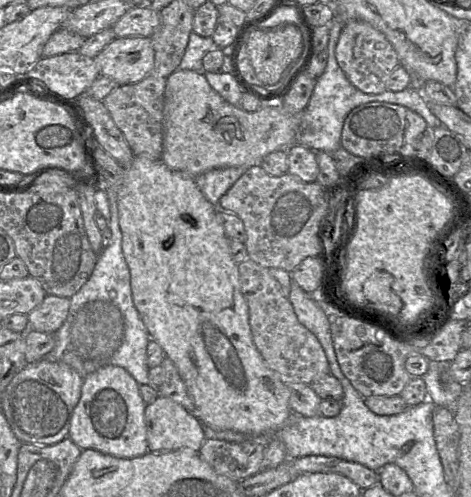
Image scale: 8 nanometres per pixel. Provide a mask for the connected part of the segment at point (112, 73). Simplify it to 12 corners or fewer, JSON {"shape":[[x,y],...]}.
{"shape":[[116,37],[94,58],[118,85],[153,68],[150,37]]}

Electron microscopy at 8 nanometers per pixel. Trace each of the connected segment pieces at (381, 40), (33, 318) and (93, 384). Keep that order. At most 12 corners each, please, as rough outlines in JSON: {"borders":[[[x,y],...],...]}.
{"borders":[[[345,22],[336,45],[347,79],[366,94],[387,91],[400,65],[386,36]],[[46,295],[27,314],[29,329],[55,333],[70,298]],[[83,378],[68,437],[117,458],[148,452],[139,384]]]}

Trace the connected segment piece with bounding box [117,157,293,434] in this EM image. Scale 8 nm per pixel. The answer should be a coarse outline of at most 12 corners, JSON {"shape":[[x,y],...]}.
{"shape":[[134,157],[118,191],[135,308],[193,414],[293,413],[254,345],[217,205]]}

